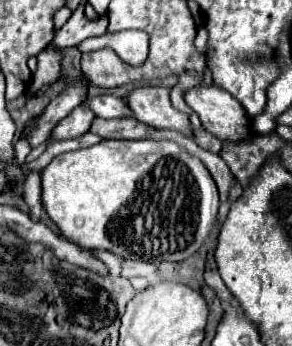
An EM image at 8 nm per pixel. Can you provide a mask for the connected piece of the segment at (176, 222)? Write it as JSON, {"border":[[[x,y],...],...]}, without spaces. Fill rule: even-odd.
{"border":[[[100,141],[90,149],[58,155],[40,175],[42,207],[62,237],[84,249],[104,249],[144,263],[162,263],[170,251],[176,251],[174,261],[198,251],[220,205],[208,169],[172,141]],[[182,207],[190,207],[190,213],[182,213]]]}

